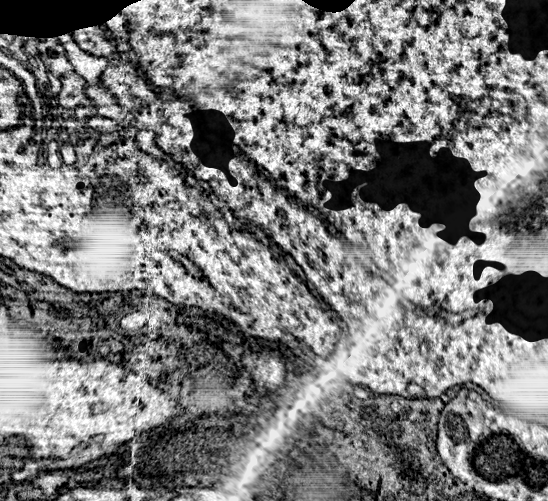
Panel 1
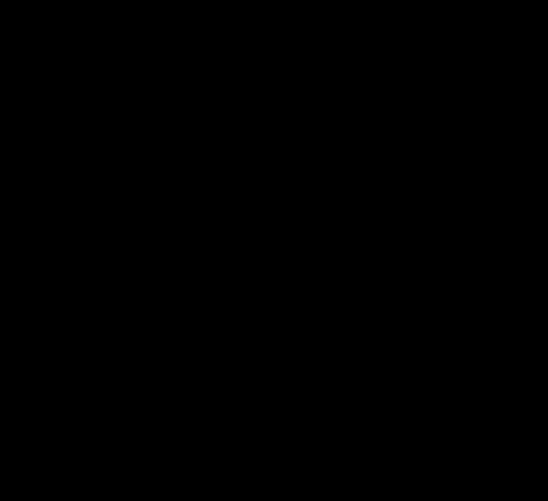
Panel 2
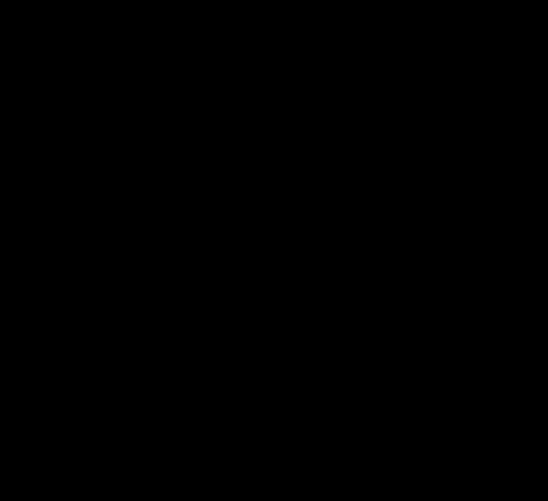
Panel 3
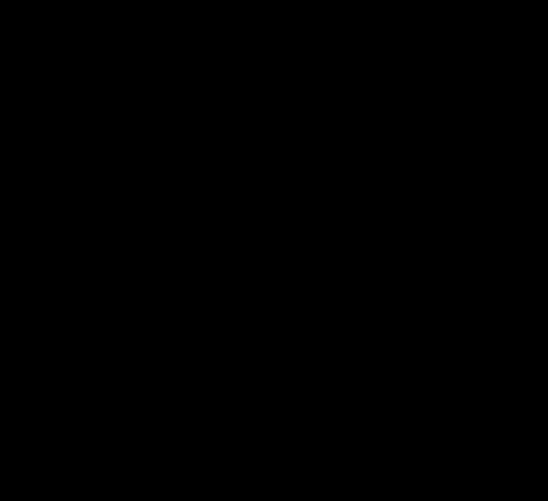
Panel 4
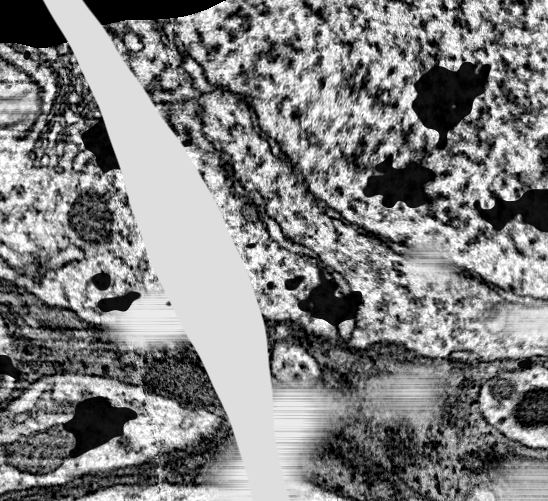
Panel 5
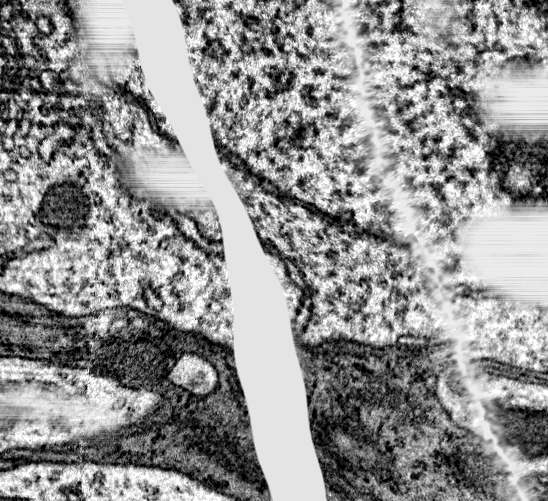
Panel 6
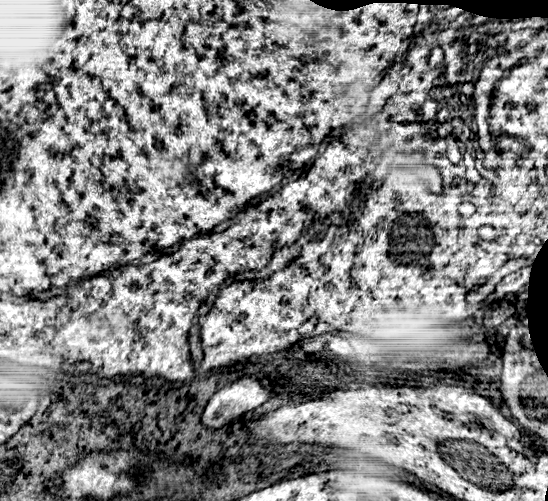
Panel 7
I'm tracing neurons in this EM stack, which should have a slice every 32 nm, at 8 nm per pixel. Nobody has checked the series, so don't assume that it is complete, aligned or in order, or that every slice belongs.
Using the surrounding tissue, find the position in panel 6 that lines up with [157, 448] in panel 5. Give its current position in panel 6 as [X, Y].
[83, 428]

